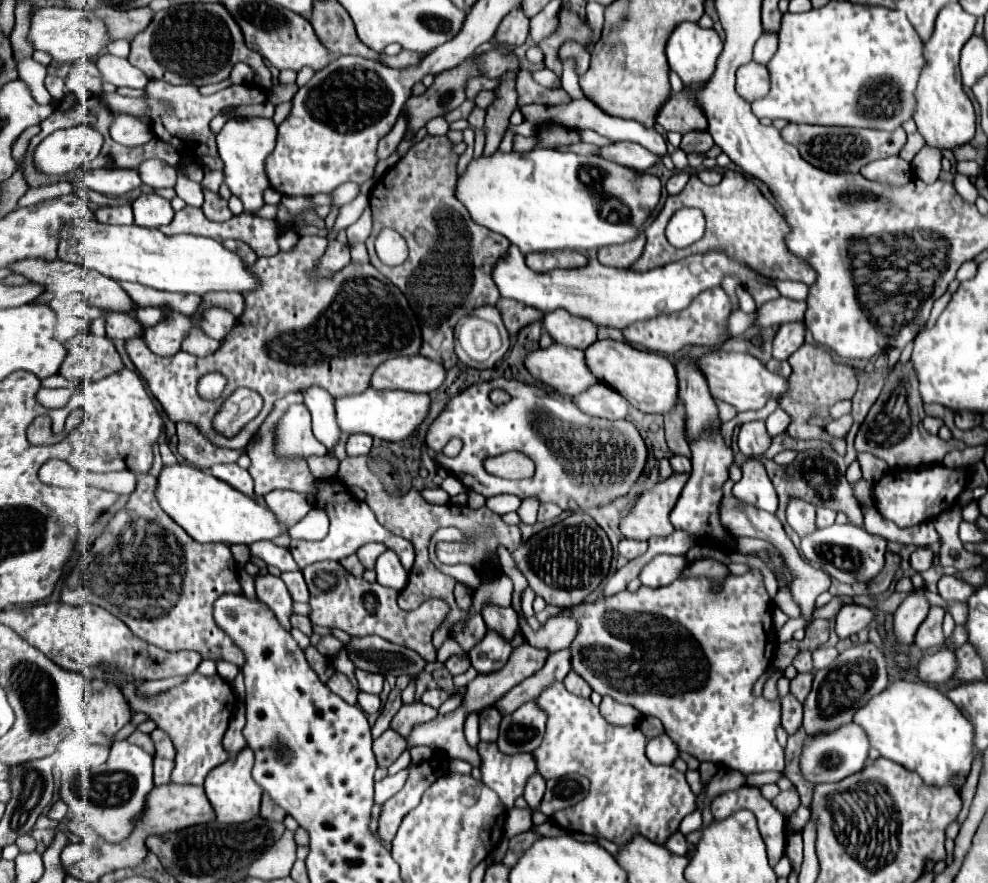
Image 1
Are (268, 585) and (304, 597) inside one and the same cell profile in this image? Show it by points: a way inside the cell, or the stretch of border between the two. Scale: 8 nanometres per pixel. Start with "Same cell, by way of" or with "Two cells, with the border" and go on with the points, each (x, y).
Two cells, with the border (280, 577), (282, 578), (282, 581), (284, 581), (284, 583), (286, 584), (287, 590), (290, 592), (293, 602)

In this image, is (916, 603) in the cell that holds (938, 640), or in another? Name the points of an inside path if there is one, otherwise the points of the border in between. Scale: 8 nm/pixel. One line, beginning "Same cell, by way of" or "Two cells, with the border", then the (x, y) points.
Two cells, with the border (914, 642), (918, 627), (922, 624), (922, 621), (926, 619), (931, 606)

